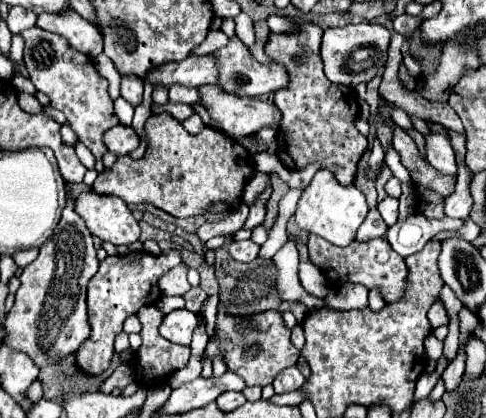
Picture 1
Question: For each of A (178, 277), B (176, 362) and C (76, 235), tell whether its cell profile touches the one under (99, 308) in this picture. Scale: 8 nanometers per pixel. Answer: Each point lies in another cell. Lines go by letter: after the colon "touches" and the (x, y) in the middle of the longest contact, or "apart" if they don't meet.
A: touches (164, 274)
B: touches (143, 306)
C: touches (87, 309)

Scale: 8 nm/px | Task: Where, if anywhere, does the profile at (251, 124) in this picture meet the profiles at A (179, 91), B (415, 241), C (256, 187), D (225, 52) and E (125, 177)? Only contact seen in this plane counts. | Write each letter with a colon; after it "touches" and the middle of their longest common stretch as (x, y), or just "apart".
A: touches (198, 95)
B: apart
C: apart
D: touches (237, 94)
E: touches (228, 134)

